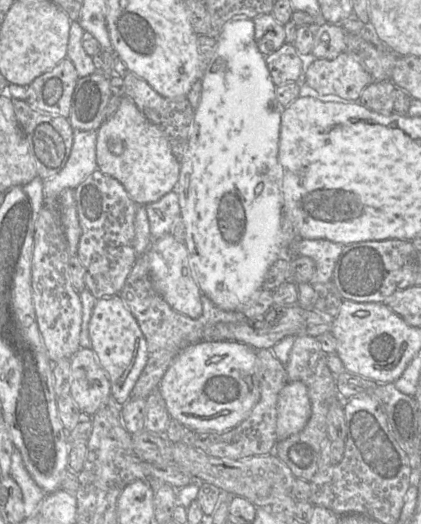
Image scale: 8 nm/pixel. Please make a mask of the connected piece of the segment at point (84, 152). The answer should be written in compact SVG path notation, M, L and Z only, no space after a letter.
M74 131L73 145L64 167L54 176L43 180L43 196L46 201L57 201L66 189L75 189L94 170L96 162L97 132Z

